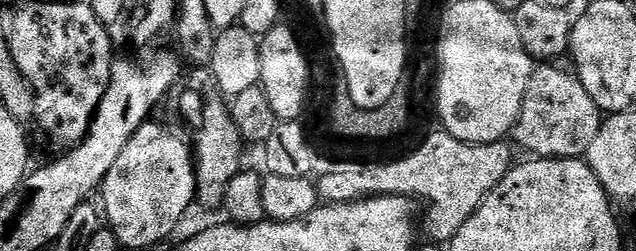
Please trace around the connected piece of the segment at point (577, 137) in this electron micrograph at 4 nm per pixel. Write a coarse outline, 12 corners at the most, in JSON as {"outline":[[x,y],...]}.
{"outline":[[533,68],[515,144],[580,159],[602,110],[575,68]]}

